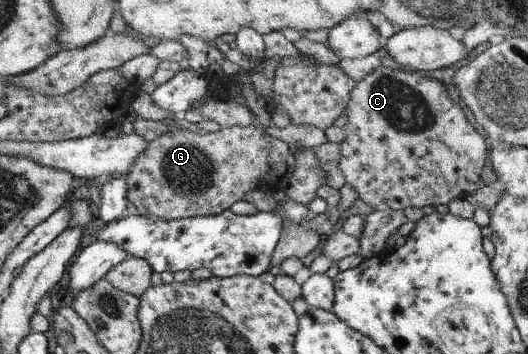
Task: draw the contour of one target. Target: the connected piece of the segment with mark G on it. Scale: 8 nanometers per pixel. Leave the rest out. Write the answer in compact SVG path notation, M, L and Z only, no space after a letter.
M227 127L216 132L199 135L185 128L169 130L158 139L148 142L148 147L134 159L130 171L125 175L126 199L134 205L140 217L157 217L163 220L213 216L222 213L250 189L262 192L285 190L294 159L286 142L266 135L258 127Z

